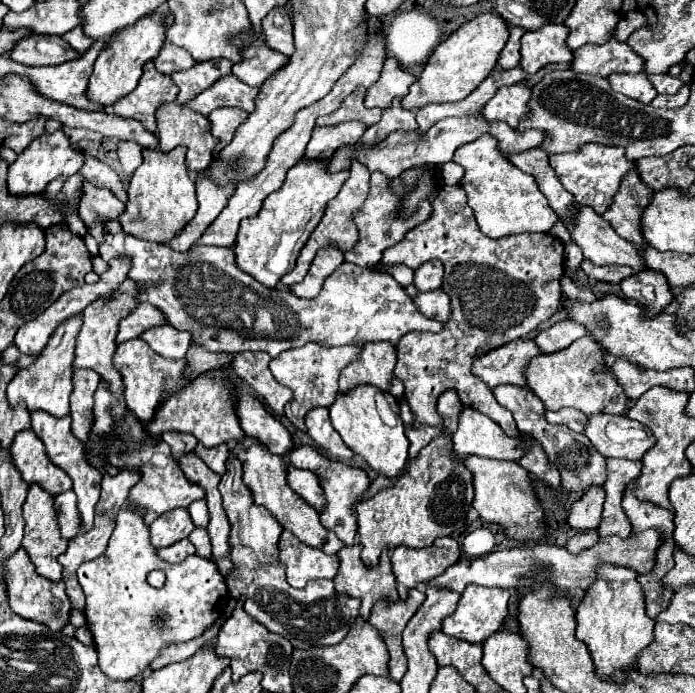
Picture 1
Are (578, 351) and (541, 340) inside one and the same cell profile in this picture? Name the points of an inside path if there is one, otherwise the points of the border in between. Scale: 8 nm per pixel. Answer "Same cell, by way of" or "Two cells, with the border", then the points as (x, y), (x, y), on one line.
Two cells, with the border (542, 353), (560, 352), (563, 348), (568, 348), (573, 342), (576, 342), (588, 333)

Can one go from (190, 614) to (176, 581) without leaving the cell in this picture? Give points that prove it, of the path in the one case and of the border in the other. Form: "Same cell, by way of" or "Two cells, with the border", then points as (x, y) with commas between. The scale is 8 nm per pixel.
Same cell, by way of (184, 598)

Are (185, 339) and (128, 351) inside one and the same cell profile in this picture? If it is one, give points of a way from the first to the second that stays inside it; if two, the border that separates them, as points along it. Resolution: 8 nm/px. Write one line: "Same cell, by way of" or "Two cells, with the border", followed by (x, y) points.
Two cells, with the border (141, 337), (149, 344), (153, 352), (168, 359), (185, 359)

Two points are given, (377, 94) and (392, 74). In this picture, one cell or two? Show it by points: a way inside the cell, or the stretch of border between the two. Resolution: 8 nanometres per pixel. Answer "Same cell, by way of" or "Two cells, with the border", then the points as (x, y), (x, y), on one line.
Same cell, by way of (384, 86)

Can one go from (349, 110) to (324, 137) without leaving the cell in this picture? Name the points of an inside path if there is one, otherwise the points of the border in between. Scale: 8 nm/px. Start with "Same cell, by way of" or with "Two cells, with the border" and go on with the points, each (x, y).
Two cells, with the border (316, 126), (331, 127), (343, 122), (358, 121), (358, 123), (366, 124), (368, 127)

